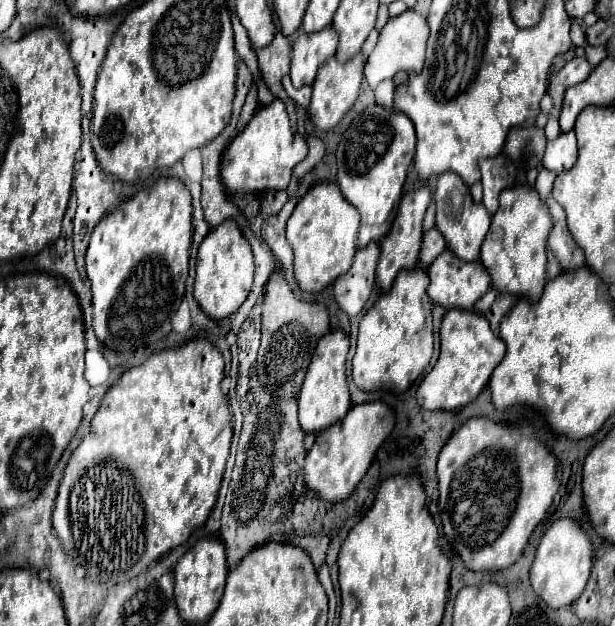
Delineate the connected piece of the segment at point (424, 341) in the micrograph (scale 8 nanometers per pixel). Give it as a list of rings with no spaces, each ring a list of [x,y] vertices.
[[[401,271],[389,293],[381,295],[359,325],[359,341],[353,357],[353,381],[361,391],[407,391],[425,371],[433,355],[431,301],[427,297],[427,273]]]

